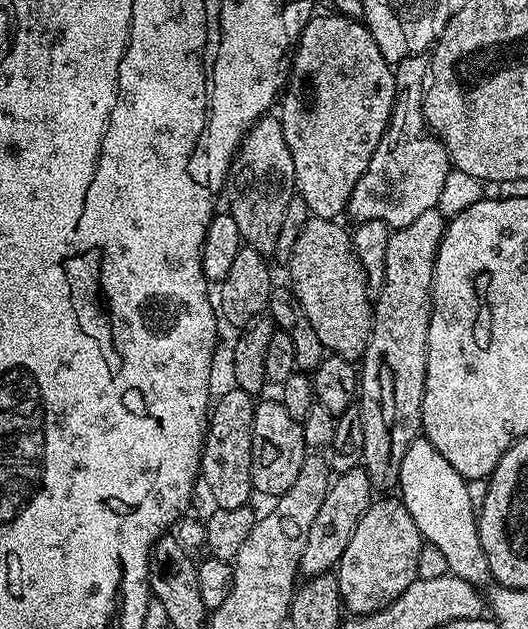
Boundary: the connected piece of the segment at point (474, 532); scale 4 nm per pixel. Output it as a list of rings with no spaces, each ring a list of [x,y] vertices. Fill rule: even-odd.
[[[418,436],[410,444],[410,448],[406,448],[406,456],[402,456],[398,494],[410,516],[414,516],[414,524],[420,529],[421,539],[434,544],[446,555],[448,569],[456,577],[466,580],[471,586],[484,588],[487,582],[493,581],[493,576],[488,557],[482,548],[478,510],[474,502],[472,506],[472,494],[468,491],[468,486],[466,479],[458,472],[454,472],[454,468],[450,468],[446,456],[442,456],[442,452],[438,452],[438,448],[434,448],[434,444],[430,444],[427,438]]]

